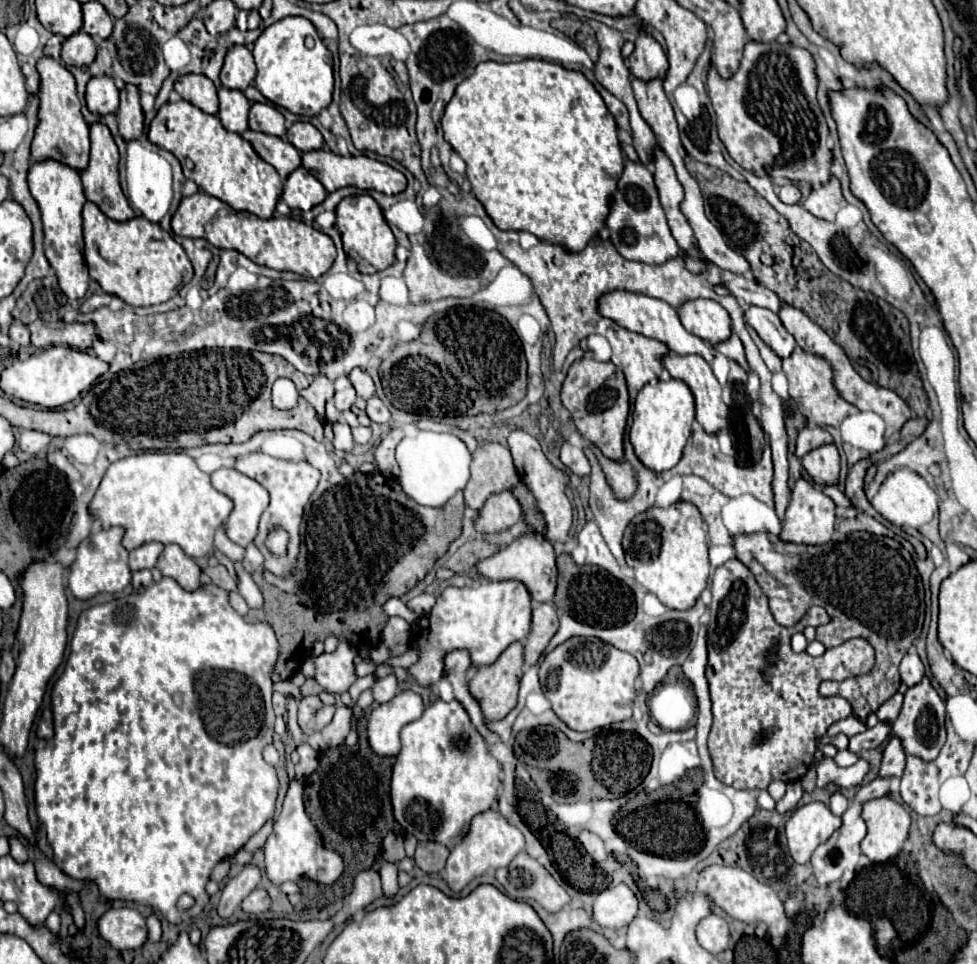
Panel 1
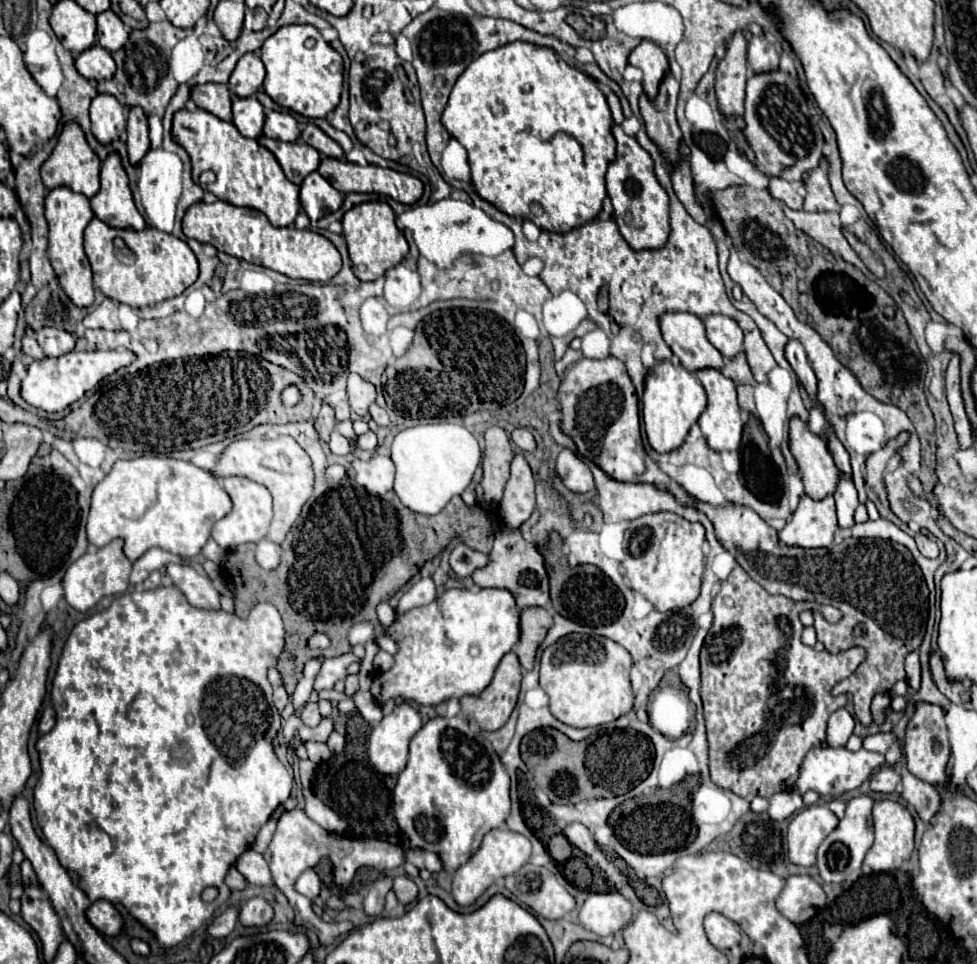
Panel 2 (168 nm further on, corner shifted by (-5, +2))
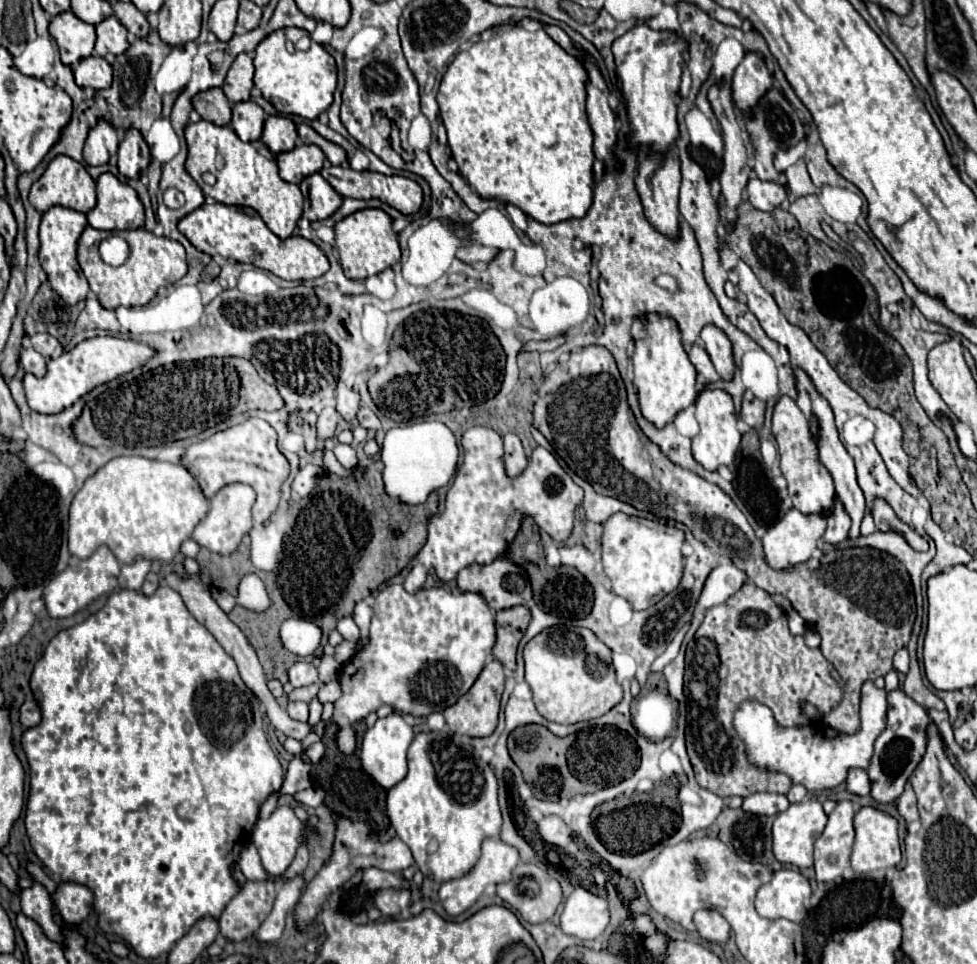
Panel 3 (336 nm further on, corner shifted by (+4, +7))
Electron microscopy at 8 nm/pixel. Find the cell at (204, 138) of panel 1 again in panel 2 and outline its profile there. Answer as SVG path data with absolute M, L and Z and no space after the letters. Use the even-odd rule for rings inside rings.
M182 108L172 120L172 140L188 152L192 160L192 180L196 184L200 184L198 176L202 170L212 170L216 174L216 180L206 184L204 190L234 206L246 206L264 212L274 226L292 226L296 214L300 212L300 188L284 176L270 150L264 146L260 148L256 140L242 136L232 122L220 120L218 116L200 108L194 112Z

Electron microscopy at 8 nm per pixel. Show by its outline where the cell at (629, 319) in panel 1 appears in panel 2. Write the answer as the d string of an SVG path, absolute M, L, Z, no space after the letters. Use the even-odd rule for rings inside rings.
M664 312L660 316L660 332L688 372L706 366L720 370L724 366L724 356L708 342L704 324L696 314Z

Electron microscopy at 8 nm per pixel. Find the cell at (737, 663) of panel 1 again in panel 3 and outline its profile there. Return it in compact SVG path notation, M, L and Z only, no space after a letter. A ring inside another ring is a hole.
M745 583L725 603L711 607L705 613L705 619L693 637L689 653L685 653L685 685L683 685L683 695L687 703L685 741L697 783L719 797L731 797L731 795L749 797L759 791L787 795L787 791L793 785L787 775L763 773L761 769L755 769L755 765L747 765L743 743L739 741L739 737L735 737L735 729L731 725L735 705L739 705L739 701L745 701L747 697L755 697L775 713L779 725L783 727L807 725L809 719L799 709L801 701L813 703L821 711L821 715L827 715L841 701L841 687L833 679L831 671L833 665L823 657L819 648L811 649L805 645L803 637L791 635L787 627L787 615L773 603L771 595L759 589L757 585Z

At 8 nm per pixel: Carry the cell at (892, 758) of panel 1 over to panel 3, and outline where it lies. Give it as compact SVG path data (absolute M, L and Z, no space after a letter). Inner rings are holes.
M849 769L845 785L847 785L849 793L861 795L861 797L869 795L869 791L871 791L871 781L869 781L865 769Z

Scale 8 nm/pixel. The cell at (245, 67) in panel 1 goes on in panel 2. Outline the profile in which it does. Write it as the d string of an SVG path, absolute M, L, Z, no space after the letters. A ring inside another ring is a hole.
M248 52L238 60L238 64L228 80L228 88L236 96L242 96L242 98L252 96L258 90L258 86L262 84L264 74L266 74L266 70L264 70L260 56L256 52Z

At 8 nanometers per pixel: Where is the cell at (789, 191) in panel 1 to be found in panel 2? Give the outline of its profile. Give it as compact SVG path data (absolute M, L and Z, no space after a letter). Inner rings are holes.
M770 178L770 186L768 186L770 194L778 200L782 200L788 208L792 210L802 210L802 202L804 198L800 196L800 192L796 190L794 184L790 184L788 180L782 178Z

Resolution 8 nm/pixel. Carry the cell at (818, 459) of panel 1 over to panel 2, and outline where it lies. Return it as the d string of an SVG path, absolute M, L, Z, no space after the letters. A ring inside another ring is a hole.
M838 472L838 486L834 490L836 498L836 510L838 510L838 524L844 528L850 528L854 524L854 510L858 506L858 494L854 488L852 478Z

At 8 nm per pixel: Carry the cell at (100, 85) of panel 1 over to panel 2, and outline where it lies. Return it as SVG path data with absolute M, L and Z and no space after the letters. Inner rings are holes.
M98 94L90 106L92 132L102 144L120 138L126 128L126 110L112 94Z

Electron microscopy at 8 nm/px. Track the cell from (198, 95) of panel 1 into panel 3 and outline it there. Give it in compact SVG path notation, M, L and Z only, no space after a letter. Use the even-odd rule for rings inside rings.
M219 87L195 95L193 105L195 105L195 111L201 115L201 119L205 119L213 125L229 125L231 123L231 105Z

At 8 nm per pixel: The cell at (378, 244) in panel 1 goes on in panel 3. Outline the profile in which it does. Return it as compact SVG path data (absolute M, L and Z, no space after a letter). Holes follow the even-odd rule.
M363 209L345 217L335 225L335 239L341 267L349 279L367 279L401 259L397 233L391 229L391 217L381 209Z

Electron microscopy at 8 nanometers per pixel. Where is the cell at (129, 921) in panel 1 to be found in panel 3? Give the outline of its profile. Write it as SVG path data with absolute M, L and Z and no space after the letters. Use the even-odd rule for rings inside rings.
M59 883L51 895L57 911L67 923L81 923L91 913L93 893L79 883Z

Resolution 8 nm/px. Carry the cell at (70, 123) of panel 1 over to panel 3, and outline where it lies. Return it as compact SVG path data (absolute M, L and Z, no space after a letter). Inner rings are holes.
M57 157L55 161L49 163L49 167L41 175L41 179L33 183L33 187L29 191L29 201L39 213L45 213L47 209L51 209L55 205L75 209L79 213L89 213L97 205L95 181L89 177L89 173L85 171L85 167L81 163L71 161L69 157Z

